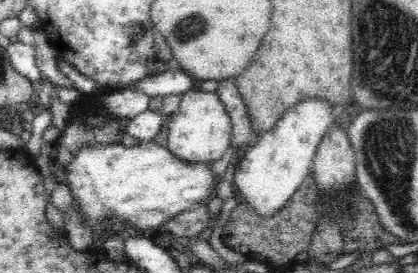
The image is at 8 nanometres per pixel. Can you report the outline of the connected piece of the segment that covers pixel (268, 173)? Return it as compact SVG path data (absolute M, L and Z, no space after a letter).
M306 97L286 110L270 130L260 134L256 143L245 150L238 168L233 170L233 185L258 216L277 213L303 184L312 169L321 138L334 120L332 103Z

